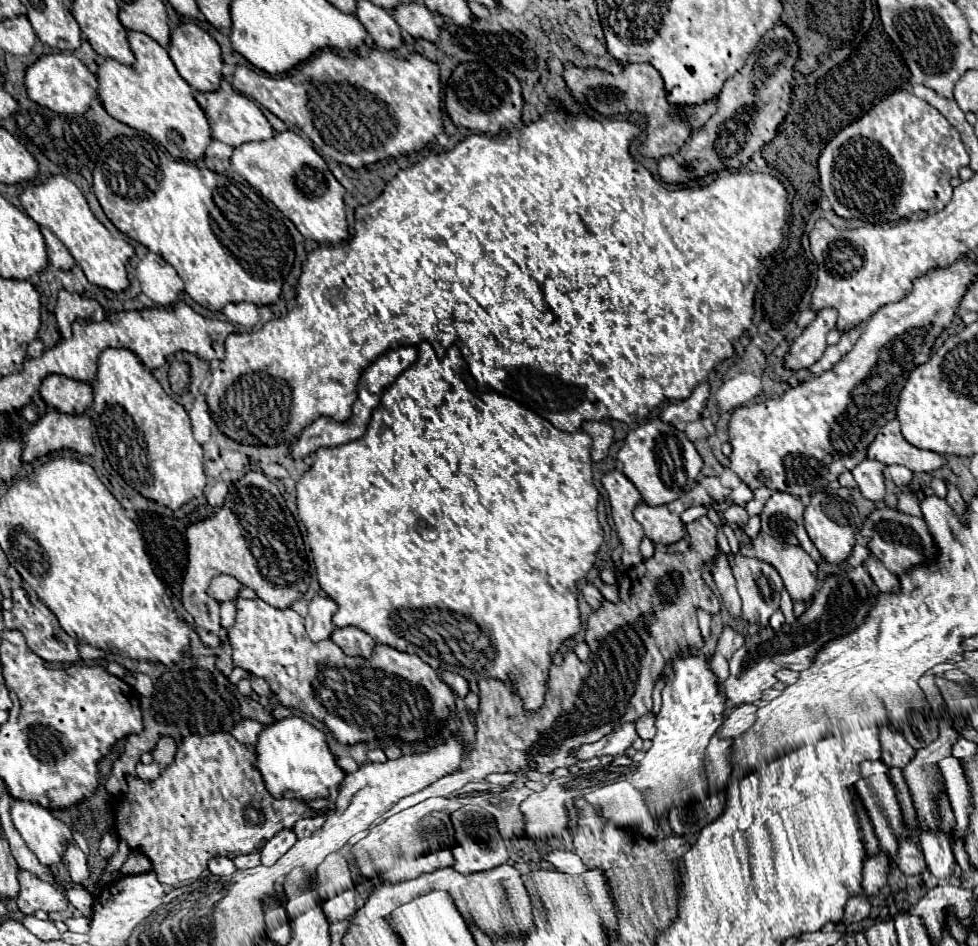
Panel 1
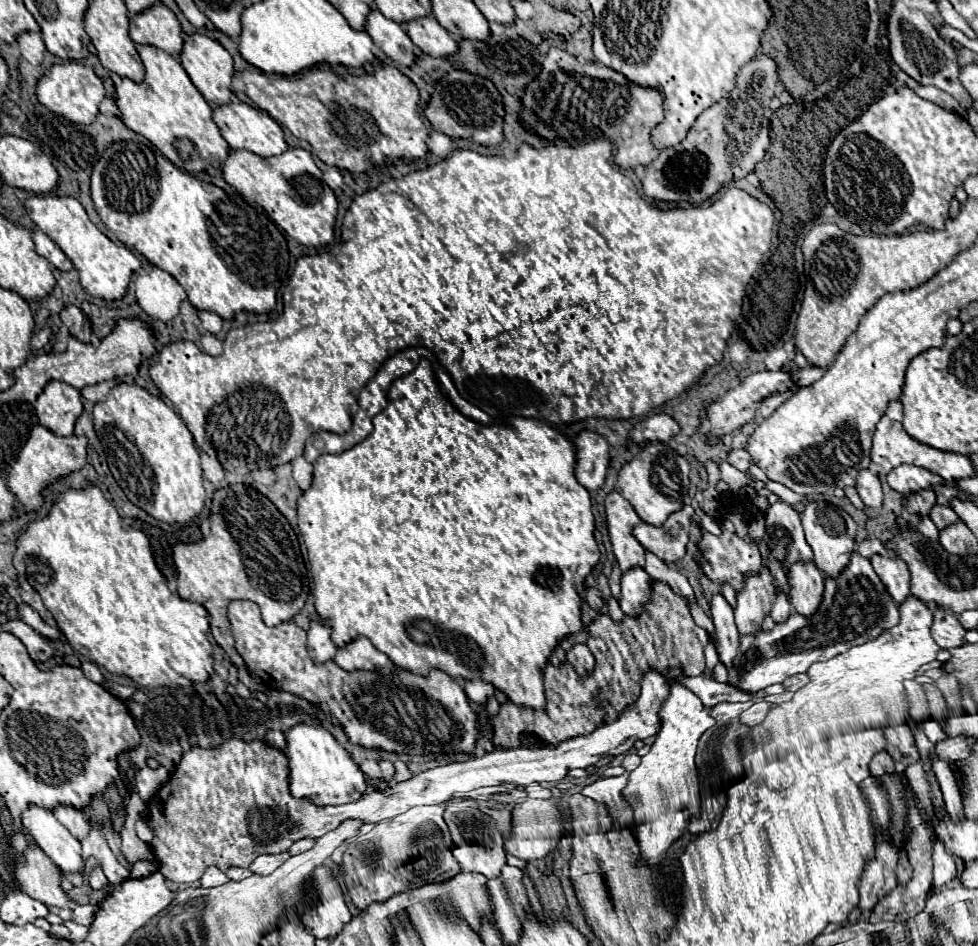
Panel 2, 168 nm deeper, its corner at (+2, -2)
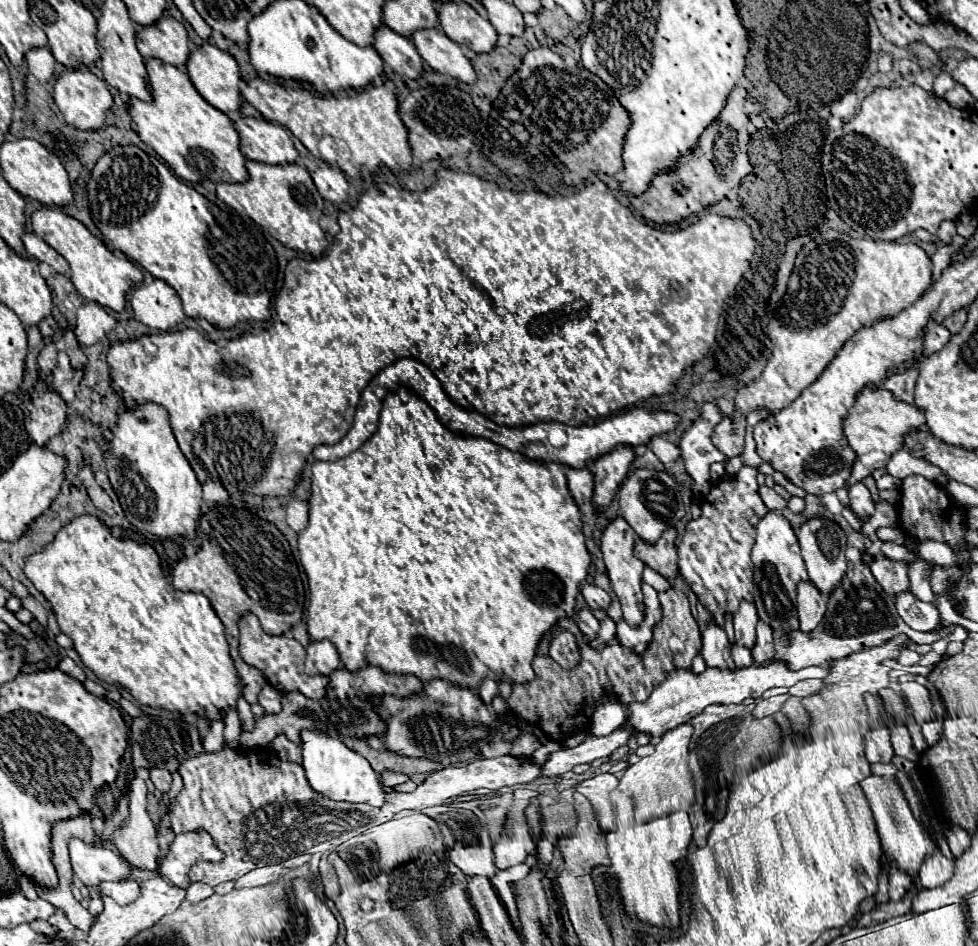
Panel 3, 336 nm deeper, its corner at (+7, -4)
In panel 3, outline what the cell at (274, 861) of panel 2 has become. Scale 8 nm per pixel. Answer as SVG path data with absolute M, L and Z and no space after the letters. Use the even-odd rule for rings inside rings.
M270 864L270 866L262 866L262 868L254 868L250 870L248 874L240 876L236 880L236 888L242 888L242 886L262 886L262 884L268 884L272 880L276 880L278 876L282 876L282 864Z

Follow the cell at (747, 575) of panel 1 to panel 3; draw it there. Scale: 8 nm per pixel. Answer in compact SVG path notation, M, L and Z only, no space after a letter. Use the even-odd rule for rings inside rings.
M740 602L740 608L734 614L734 630L736 630L738 646L746 646L746 648L754 646L756 624L758 624L758 614L754 602Z

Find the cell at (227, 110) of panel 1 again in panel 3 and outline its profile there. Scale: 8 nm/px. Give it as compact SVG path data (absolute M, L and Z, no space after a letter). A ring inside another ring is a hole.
M240 116L234 120L234 130L240 136L240 152L244 158L264 164L298 162L298 152L284 126L264 118Z

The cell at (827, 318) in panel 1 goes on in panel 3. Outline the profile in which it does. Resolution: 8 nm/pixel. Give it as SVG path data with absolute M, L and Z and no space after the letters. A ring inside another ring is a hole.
M704 402L700 408L700 416L692 422L692 426L684 432L680 440L680 452L688 474L694 480L694 496L704 498L710 490L710 464L722 462L726 456L712 444L712 430L722 420L722 410L714 402Z

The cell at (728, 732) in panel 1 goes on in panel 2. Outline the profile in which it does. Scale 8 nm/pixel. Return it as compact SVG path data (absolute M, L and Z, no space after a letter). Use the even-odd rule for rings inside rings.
M765 700L755 702L751 708L747 708L747 710L741 714L741 722L747 724L747 726L757 726L757 724L761 724L761 722L765 720L769 708L771 708L771 704L765 702Z

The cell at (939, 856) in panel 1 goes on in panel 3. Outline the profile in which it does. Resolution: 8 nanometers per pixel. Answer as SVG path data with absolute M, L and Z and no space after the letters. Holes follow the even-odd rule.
M936 850L932 856L928 856L918 872L918 880L922 888L936 888L952 878L954 862L948 860L940 850Z

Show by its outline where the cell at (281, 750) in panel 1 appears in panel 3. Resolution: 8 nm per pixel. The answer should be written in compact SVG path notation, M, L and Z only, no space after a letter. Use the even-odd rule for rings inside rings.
M302 730L302 768L306 772L306 780L310 788L322 794L328 800L346 800L346 802L366 802L372 806L384 804L384 790L380 784L378 774L372 770L368 760L364 760L354 750L346 748L338 738L330 738L324 732Z

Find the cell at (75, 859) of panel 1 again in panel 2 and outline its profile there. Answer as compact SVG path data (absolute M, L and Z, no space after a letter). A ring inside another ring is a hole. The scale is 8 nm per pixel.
M97 866L97 870L93 870L93 872L87 874L87 882L89 882L91 888L97 888L97 890L109 886L109 880L105 878L105 874L103 874L103 870L99 866Z

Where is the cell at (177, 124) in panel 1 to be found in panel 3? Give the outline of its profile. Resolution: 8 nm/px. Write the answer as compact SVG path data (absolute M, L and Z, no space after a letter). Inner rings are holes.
M148 58L146 60L146 70L148 70L148 78L150 78L150 86L152 86L152 102L142 102L138 98L130 98L128 104L128 112L130 118L136 126L136 134L140 136L140 140L144 144L148 144L150 148L156 150L156 154L174 170L176 176L180 176L182 180L188 182L202 182L202 180L212 180L212 182L244 182L246 180L246 168L244 168L244 156L238 150L238 136L236 130L232 128L232 120L222 114L220 110L212 108L194 88L194 84L190 82L188 74L178 70L172 64L166 64L158 58Z

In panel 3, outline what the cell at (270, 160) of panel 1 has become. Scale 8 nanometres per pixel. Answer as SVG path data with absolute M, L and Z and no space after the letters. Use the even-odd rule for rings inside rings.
M246 160L246 170L246 182L220 182L216 186L218 198L230 208L234 208L234 200L238 200L244 212L284 246L308 254L322 254L328 246L326 234L318 224L324 200L316 192L310 172L298 164L262 164L254 160Z

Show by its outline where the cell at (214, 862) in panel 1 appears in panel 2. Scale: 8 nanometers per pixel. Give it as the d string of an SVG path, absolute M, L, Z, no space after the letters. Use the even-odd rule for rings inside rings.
M207 868L203 878L201 878L201 888L213 888L229 882L229 878L219 870L219 868Z

